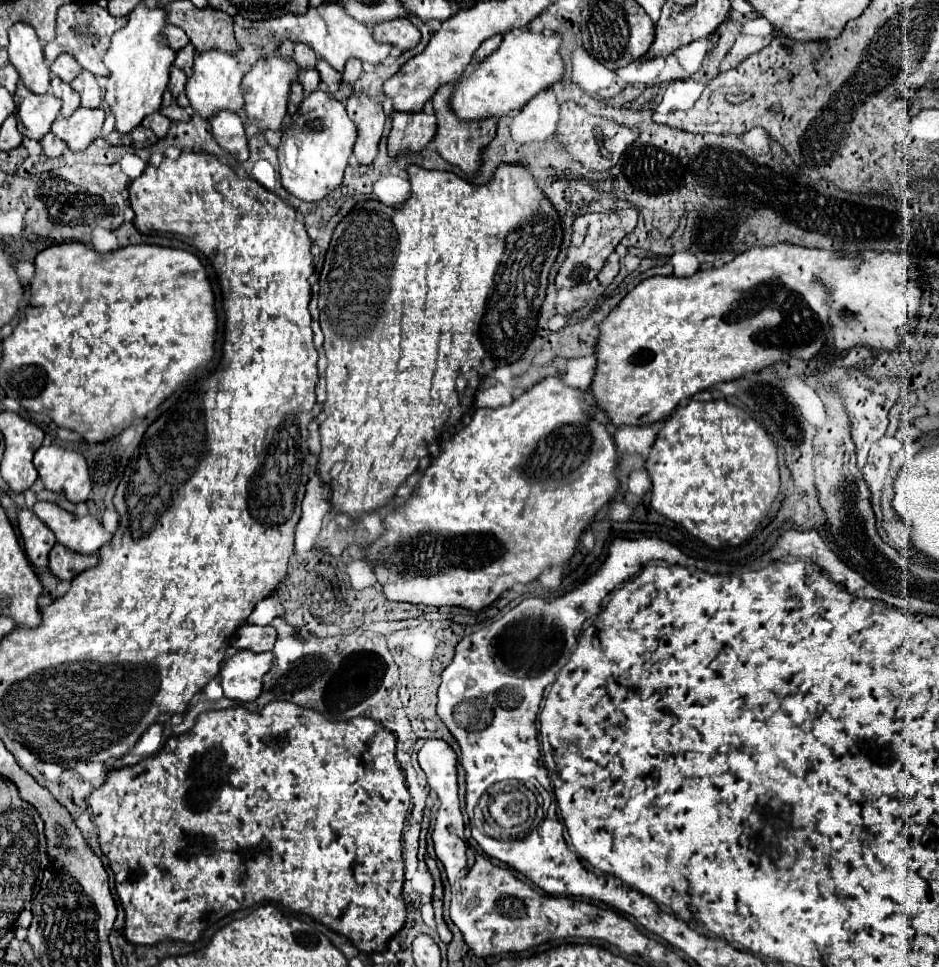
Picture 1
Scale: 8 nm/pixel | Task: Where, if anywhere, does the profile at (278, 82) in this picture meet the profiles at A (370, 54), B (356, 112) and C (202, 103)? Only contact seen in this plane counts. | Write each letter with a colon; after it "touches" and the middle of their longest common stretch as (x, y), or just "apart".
A: touches (260, 59)
B: apart
C: touches (242, 90)

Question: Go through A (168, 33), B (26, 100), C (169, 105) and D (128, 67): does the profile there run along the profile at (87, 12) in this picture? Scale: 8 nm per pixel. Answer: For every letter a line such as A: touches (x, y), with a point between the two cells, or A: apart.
A: apart
B: apart
C: apart
D: touches (109, 44)

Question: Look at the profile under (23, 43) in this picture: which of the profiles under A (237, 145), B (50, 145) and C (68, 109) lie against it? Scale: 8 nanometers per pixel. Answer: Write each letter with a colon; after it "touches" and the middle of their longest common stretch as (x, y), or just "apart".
A: apart
B: apart
C: touches (49, 83)

